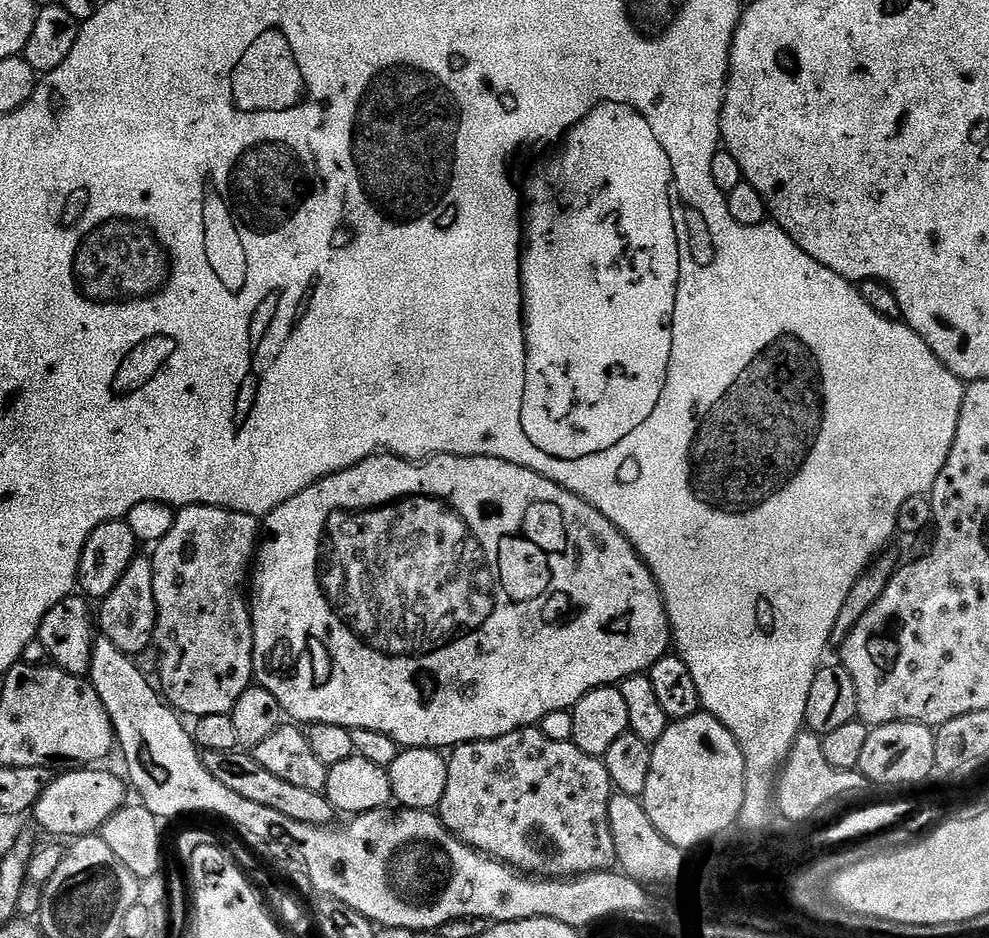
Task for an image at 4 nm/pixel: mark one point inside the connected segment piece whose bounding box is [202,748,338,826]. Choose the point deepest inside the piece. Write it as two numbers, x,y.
238,770

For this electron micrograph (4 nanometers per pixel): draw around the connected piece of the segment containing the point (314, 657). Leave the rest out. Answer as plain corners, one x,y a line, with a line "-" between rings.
377,454
366,457
360,464
355,464
352,468
314,482
306,490
302,490
302,494
294,494
294,498
290,498
290,502
282,502
282,506
278,506
271,514
263,517
262,535
254,557
254,571
250,576
250,611
252,613
251,675
259,687
270,690
270,694
274,694
274,698
278,698
285,717
304,726
333,724
349,730
353,728
378,730
378,734
386,734
390,738
394,738
394,742
398,742
401,749
451,750
457,744
469,744
475,740
493,740
519,728
539,725
548,714
571,710
582,697
590,694
590,690
616,686
621,680
647,673
660,659
669,655
670,645
673,643
672,630
668,627
664,595
660,593
656,579
652,577
643,558
634,550
634,546
624,537
622,530
618,530
618,526
614,526
614,522
610,522
610,518
606,518
598,510
594,510
594,506
590,506
570,490
534,474
534,470
526,470
522,466
514,466
505,460
485,456
434,456
420,463
401,460
399,456
391,454

